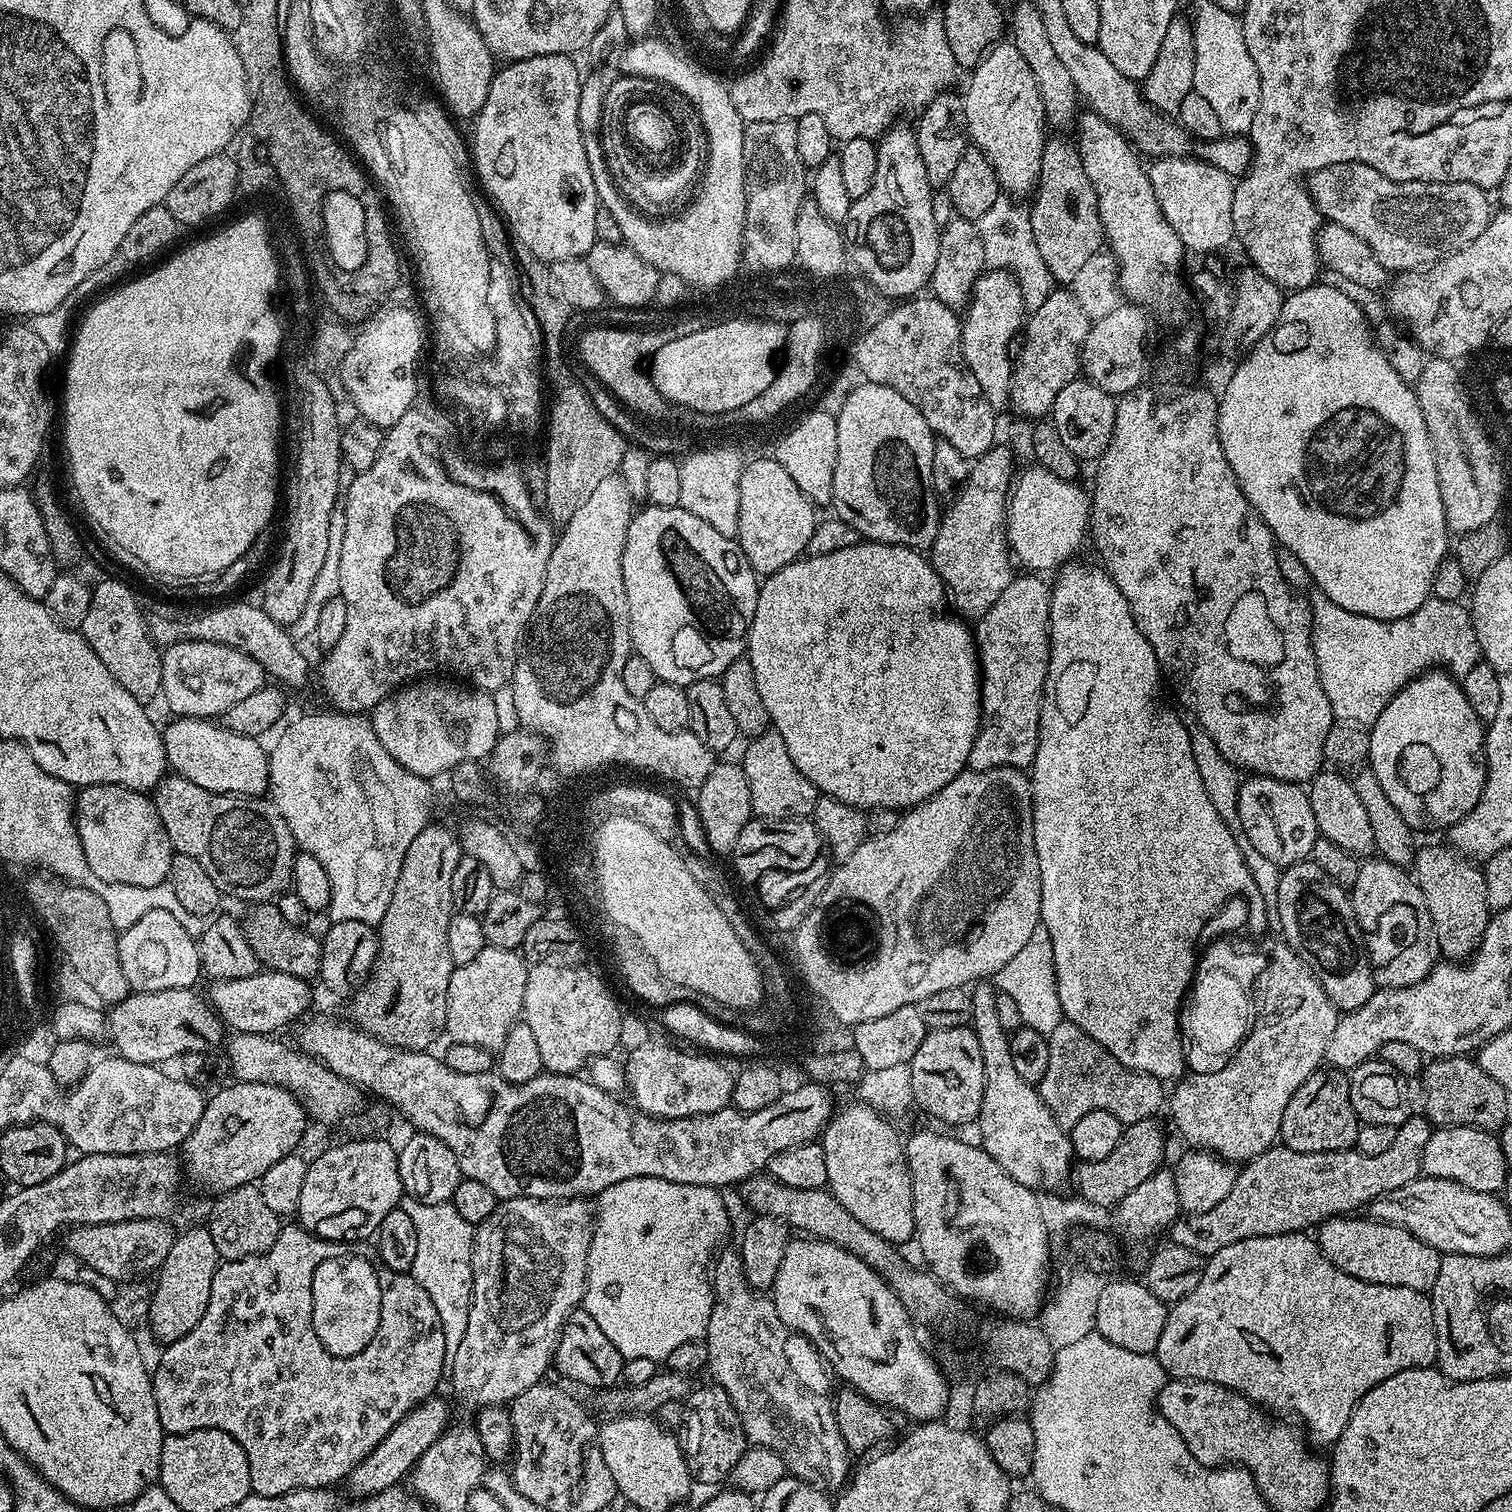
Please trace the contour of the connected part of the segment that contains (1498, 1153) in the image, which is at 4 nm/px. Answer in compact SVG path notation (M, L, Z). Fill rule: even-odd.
M1457 1124L1440 1126L1432 1131L1426 1142L1426 1150L1422 1150L1420 1171L1426 1176L1458 1182L1470 1190L1496 1194L1504 1187L1510 1165L1505 1162L1500 1141L1493 1133L1467 1124Z

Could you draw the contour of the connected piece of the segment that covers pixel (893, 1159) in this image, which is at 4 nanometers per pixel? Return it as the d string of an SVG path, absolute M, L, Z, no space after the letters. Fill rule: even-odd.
M863 1102L848 1104L837 1111L822 1133L826 1154L826 1185L832 1197L866 1230L874 1230L891 1244L903 1246L916 1235L914 1202L910 1186L910 1170L904 1153L905 1141L896 1128L879 1116L873 1105Z

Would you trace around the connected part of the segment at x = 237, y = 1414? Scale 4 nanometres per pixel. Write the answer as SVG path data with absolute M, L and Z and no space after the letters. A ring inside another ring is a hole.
M288 1222L281 1227L274 1246L270 1246L268 1252L257 1256L248 1256L245 1260L229 1260L221 1263L214 1274L214 1282L210 1286L210 1302L206 1302L206 1314L202 1314L202 1322L190 1330L182 1338L178 1338L172 1344L163 1349L156 1368L151 1373L152 1389L154 1390L154 1402L158 1406L158 1418L165 1433L177 1436L203 1428L222 1430L246 1450L246 1458L250 1462L250 1486L252 1492L258 1496L281 1496L294 1490L303 1488L331 1489L336 1484L347 1478L355 1468L365 1460L371 1452L414 1410L419 1404L433 1395L432 1391L440 1384L440 1375L445 1375L446 1361L450 1353L446 1350L446 1338L442 1334L442 1322L438 1322L438 1310L434 1310L434 1302L430 1302L430 1294L422 1290L422 1286L414 1277L406 1272L380 1272L380 1289L382 1290L382 1310L378 1318L378 1330L374 1338L358 1354L353 1356L332 1356L322 1346L318 1334L312 1325L312 1279L314 1270L326 1258L345 1255L346 1248L343 1243L323 1240L320 1236L314 1236L299 1223Z

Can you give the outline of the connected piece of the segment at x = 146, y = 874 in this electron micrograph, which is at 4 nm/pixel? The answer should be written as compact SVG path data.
M89 784L79 789L74 815L86 866L102 882L158 886L167 881L174 849L151 795L113 784Z

